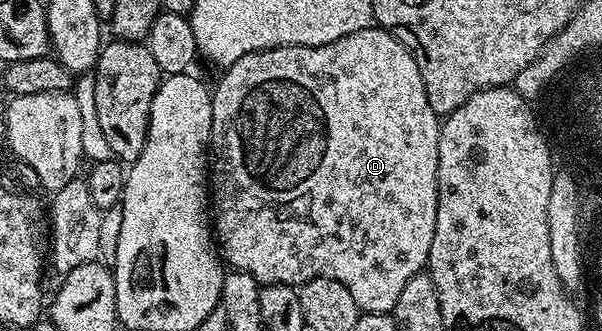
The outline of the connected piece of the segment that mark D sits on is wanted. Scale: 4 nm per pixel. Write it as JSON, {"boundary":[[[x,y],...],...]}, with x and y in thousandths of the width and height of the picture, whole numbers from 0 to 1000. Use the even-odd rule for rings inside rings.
{"boundary":[[[621,76],[610,88],[596,88],[590,100],[576,100],[573,112],[563,112],[563,124],[550,124],[543,136],[528,142],[452,142],[442,154],[410,160],[404,172],[397,172],[397,184],[390,184],[382,202],[372,205],[369,227],[374,230],[362,245],[360,266],[355,260],[350,275],[354,290],[350,671],[357,689],[357,731],[372,792],[389,819],[417,828],[434,861],[468,855],[478,867],[498,870],[500,858],[518,843],[555,843],[576,861],[576,885],[583,885],[583,897],[590,897],[590,921],[600,931],[601,943],[616,952],[651,943],[656,909],[663,909],[663,885],[669,885],[669,870],[676,864],[676,849],[683,849],[683,837],[689,837],[689,825],[708,816],[716,764],[716,728],[723,716],[723,656],[726,653],[726,526],[729,523],[729,414],[733,411],[734,363],[726,335],[716,329],[716,305],[709,305],[709,269],[703,257],[703,233],[696,221],[696,196],[686,157],[674,148],[648,94],[640,94],[635,82]]]}

